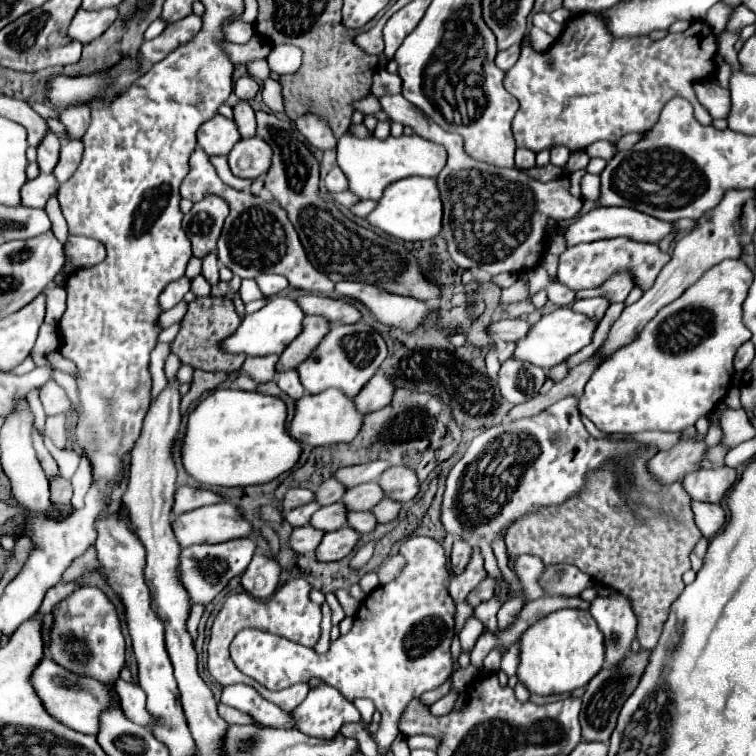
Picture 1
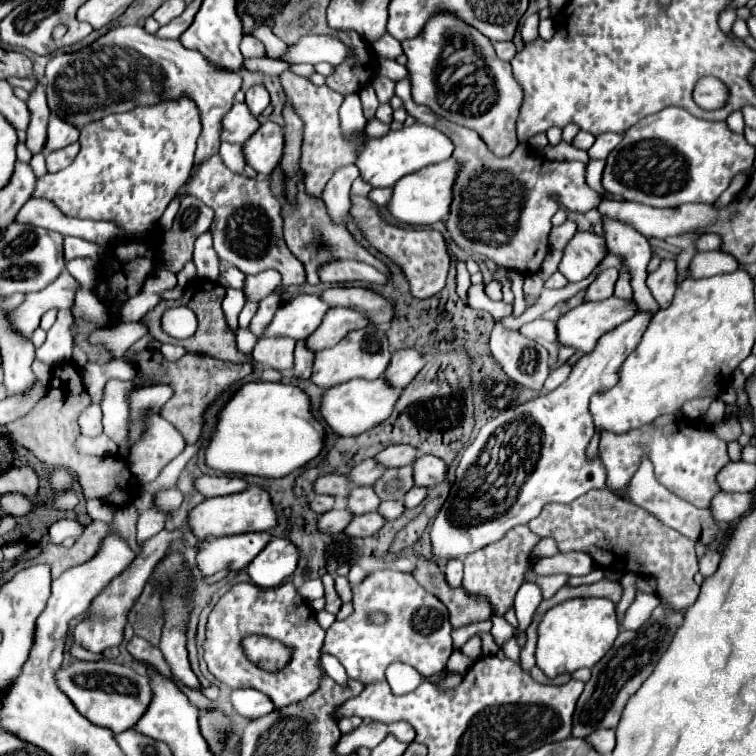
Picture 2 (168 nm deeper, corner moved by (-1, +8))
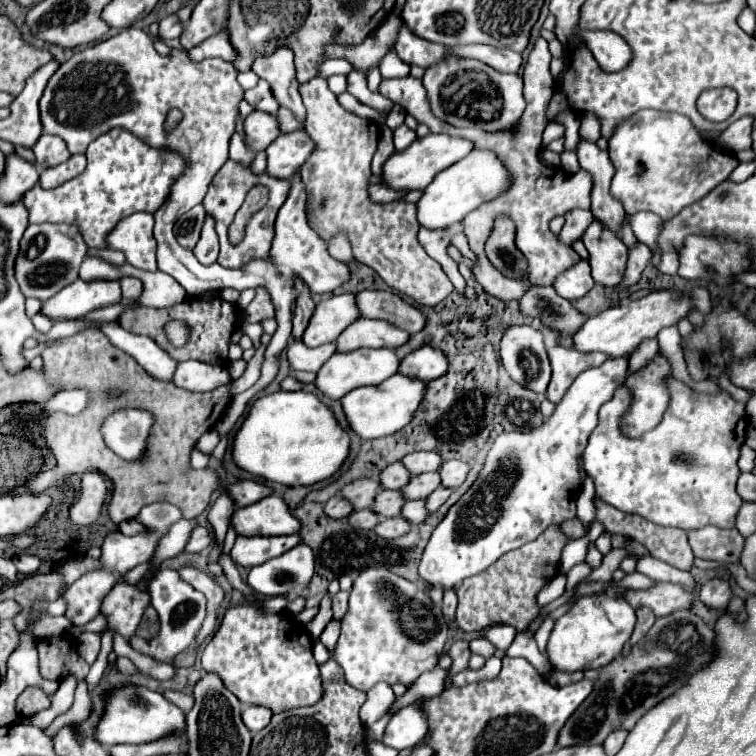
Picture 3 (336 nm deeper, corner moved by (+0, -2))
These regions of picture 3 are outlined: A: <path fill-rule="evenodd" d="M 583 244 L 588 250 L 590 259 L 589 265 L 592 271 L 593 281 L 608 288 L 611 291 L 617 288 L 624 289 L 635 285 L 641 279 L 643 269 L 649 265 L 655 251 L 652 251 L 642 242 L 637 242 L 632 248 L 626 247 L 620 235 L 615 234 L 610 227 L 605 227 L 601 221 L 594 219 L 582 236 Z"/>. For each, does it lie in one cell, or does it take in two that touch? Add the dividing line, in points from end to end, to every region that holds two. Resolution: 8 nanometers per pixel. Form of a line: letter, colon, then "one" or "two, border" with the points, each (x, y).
A: two, border (628, 248), (627, 261), (619, 287)

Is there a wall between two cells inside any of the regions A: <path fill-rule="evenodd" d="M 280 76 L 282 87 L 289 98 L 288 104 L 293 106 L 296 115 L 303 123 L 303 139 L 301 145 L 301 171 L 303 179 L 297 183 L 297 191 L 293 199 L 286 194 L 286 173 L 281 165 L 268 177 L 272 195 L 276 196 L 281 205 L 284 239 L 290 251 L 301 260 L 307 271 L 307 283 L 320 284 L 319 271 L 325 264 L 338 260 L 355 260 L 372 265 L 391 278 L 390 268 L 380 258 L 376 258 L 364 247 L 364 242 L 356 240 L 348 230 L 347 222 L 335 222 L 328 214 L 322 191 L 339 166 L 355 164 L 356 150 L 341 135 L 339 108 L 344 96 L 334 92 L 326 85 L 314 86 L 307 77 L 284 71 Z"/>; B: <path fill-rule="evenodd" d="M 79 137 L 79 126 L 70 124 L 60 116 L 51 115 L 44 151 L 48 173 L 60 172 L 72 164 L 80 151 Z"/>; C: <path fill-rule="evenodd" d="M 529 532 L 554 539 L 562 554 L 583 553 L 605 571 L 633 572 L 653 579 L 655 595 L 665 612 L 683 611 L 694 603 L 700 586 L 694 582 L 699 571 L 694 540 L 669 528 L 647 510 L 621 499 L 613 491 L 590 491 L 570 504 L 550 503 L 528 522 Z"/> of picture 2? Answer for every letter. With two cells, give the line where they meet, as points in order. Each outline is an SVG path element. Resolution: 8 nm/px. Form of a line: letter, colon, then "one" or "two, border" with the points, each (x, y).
A: two, border (303, 179), (305, 189), (311, 195), (320, 198)
B: two, border (76, 142), (73, 141), (46, 154)
C: one

